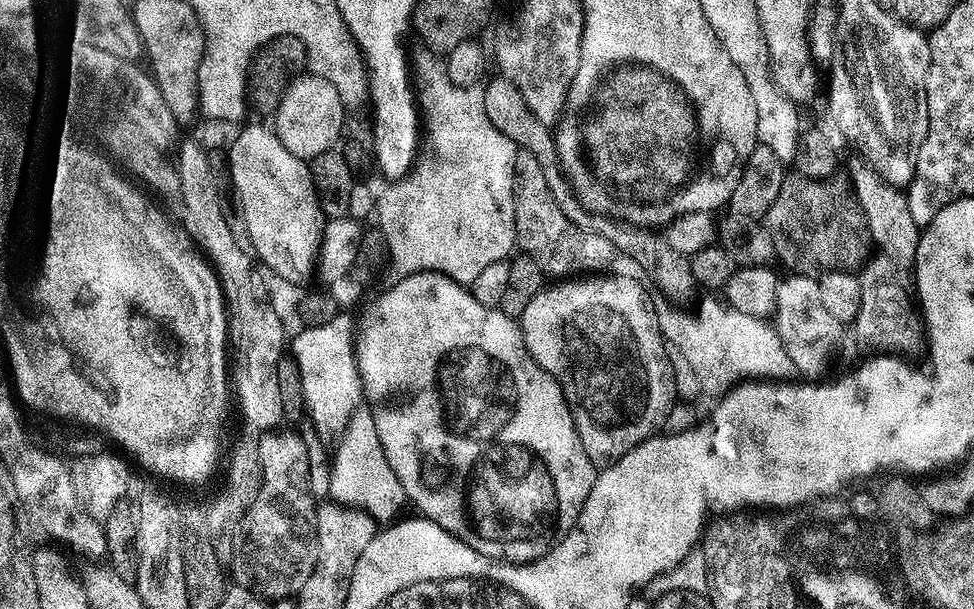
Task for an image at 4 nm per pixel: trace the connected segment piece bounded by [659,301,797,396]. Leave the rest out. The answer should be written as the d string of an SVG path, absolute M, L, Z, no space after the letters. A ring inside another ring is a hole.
M721 301L712 302L706 307L706 322L700 324L700 330L692 321L691 315L684 320L682 330L681 313L678 310L668 310L668 318L659 320L664 322L659 324L660 332L665 341L676 346L686 358L687 365L696 374L705 393L712 392L714 396L720 396L731 391L742 381L786 382L789 381L786 379L797 375L793 359L790 358L775 327L761 317L742 314Z

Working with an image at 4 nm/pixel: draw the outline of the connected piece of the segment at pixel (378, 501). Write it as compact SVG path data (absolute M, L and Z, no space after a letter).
M366 402L358 405L346 424L342 440L336 450L330 470L329 496L335 503L359 507L378 522L393 521L407 503L407 496L398 482L397 474L386 461L385 451L379 441L377 426L374 423L372 408Z

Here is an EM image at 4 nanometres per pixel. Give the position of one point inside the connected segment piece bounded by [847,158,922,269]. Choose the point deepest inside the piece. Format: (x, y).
(893, 229)

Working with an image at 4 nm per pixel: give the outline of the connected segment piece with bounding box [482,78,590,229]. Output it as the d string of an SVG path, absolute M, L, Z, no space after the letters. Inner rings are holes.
M503 78L495 79L489 79L482 88L484 105L490 122L494 122L494 126L498 130L502 130L523 151L534 154L534 158L538 158L538 162L542 166L542 174L546 174L550 194L554 194L554 202L558 202L562 214L566 214L566 218L570 218L570 222L574 222L578 227L587 229L590 214L582 205L577 203L564 178L564 173L560 171L560 160L556 157L556 142L549 125L538 122L538 118L534 118L534 114L526 106L526 102L522 102L522 94L518 94L514 82Z

